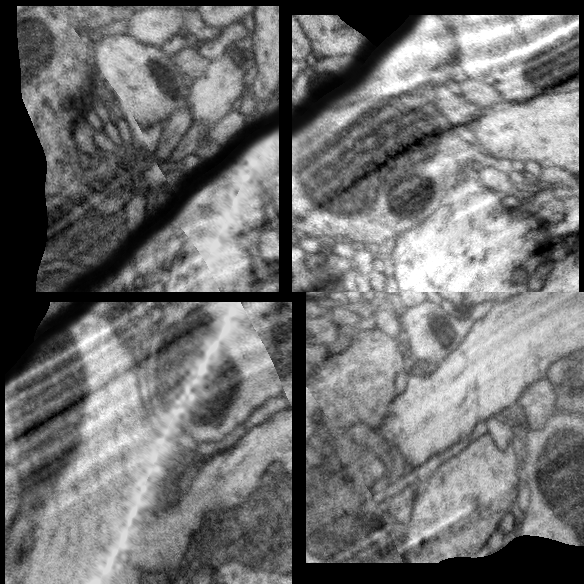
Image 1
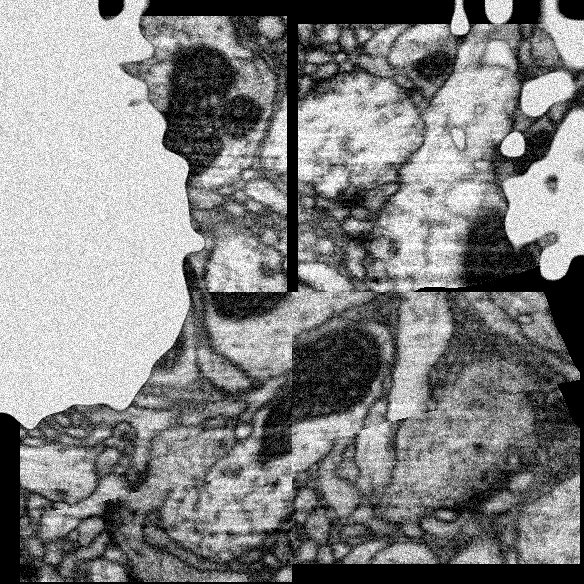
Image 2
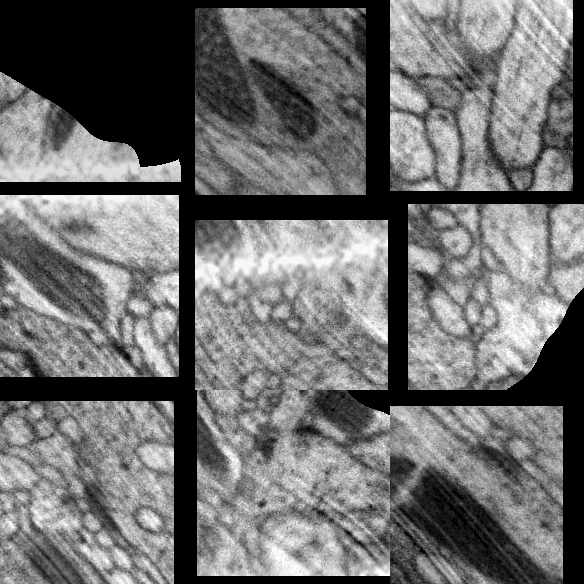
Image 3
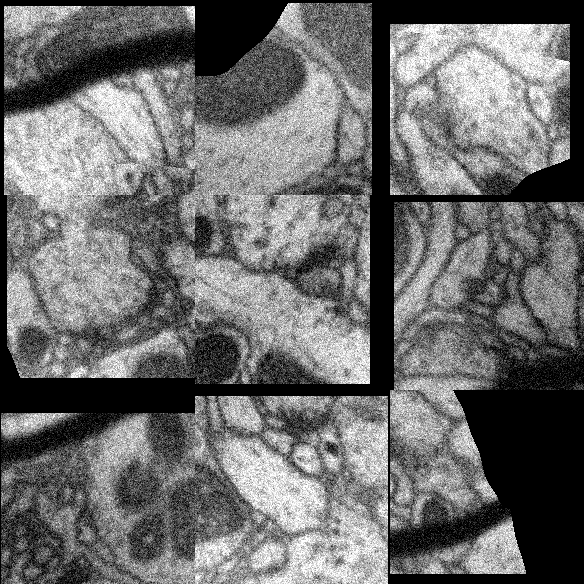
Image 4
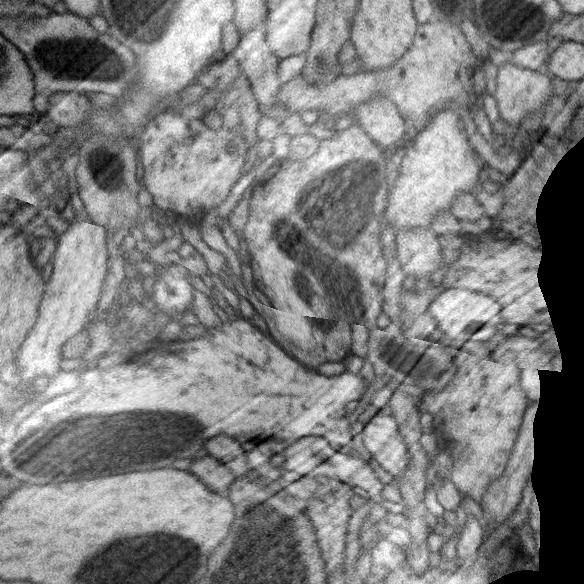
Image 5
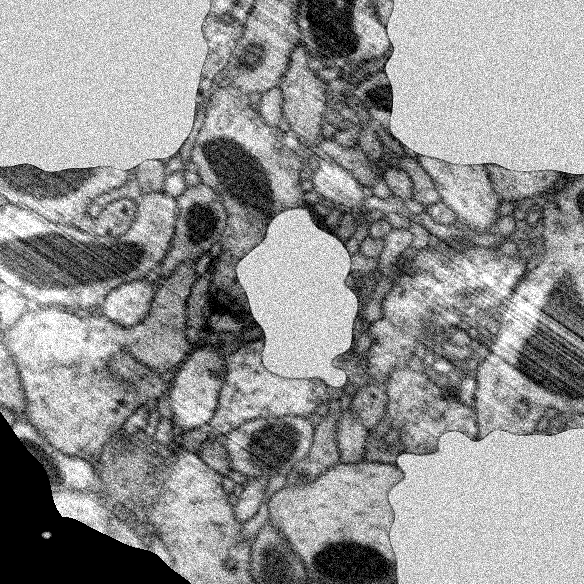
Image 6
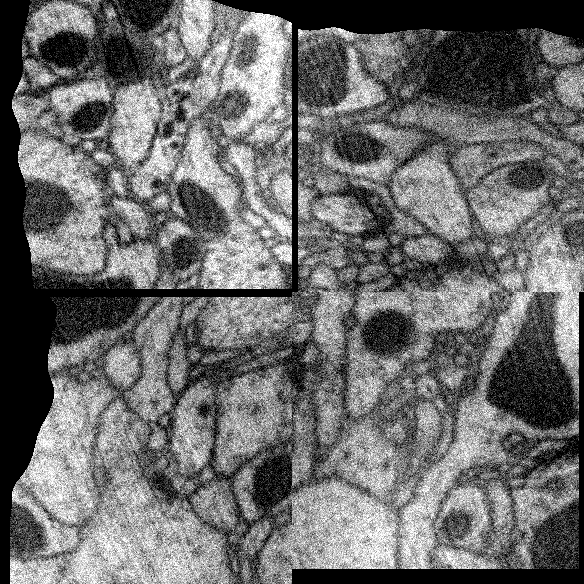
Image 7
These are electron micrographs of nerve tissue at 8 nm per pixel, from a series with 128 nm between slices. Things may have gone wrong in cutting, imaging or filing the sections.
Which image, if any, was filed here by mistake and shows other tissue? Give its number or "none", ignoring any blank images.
3

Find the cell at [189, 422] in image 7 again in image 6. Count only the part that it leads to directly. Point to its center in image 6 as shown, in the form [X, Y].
[193, 394]

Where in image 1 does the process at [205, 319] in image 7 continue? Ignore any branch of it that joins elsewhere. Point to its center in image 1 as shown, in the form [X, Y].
[357, 177]

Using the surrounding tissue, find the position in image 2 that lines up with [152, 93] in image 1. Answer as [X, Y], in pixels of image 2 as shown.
[55, 473]

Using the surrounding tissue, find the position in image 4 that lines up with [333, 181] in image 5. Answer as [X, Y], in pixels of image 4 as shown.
[206, 527]

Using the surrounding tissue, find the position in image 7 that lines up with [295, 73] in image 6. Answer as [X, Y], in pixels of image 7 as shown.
[271, 125]

